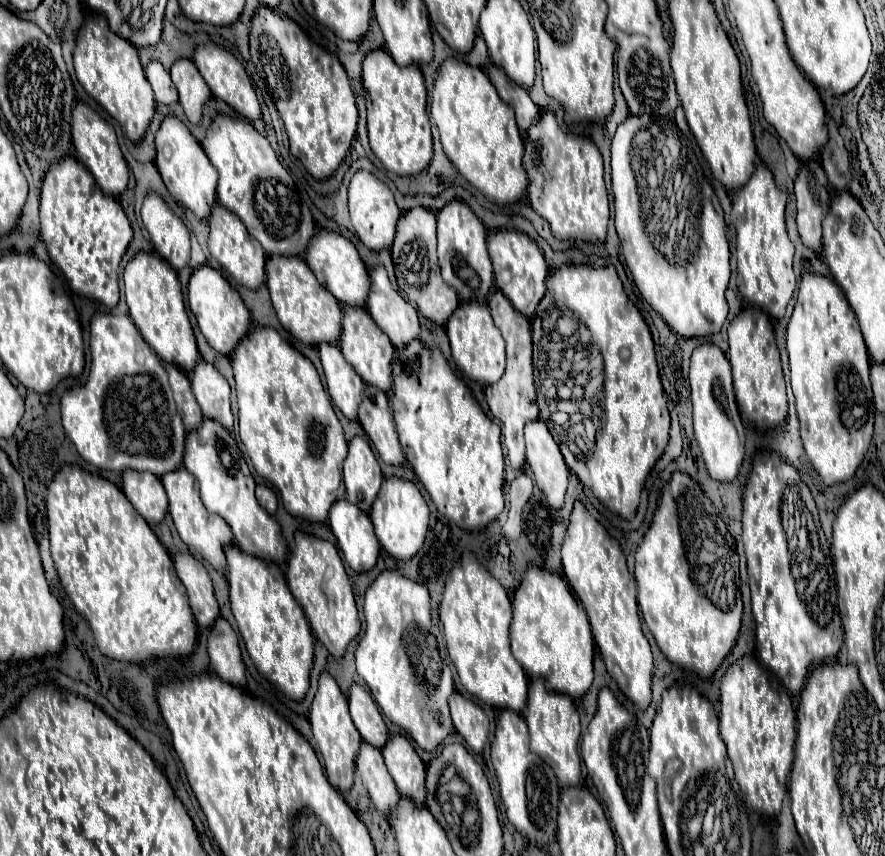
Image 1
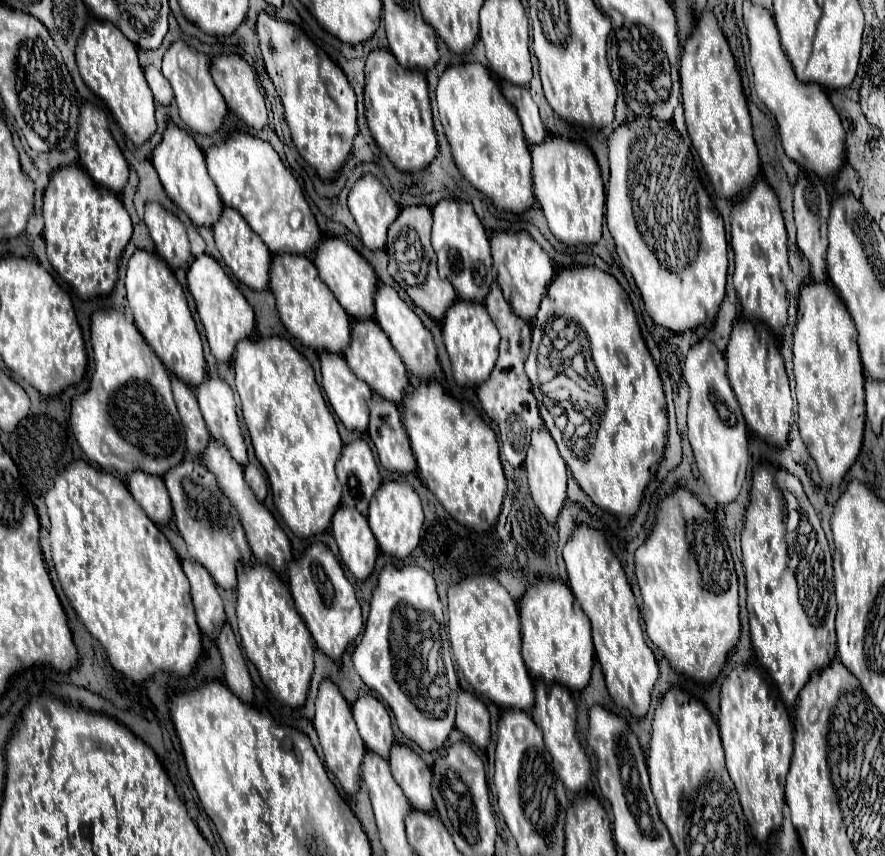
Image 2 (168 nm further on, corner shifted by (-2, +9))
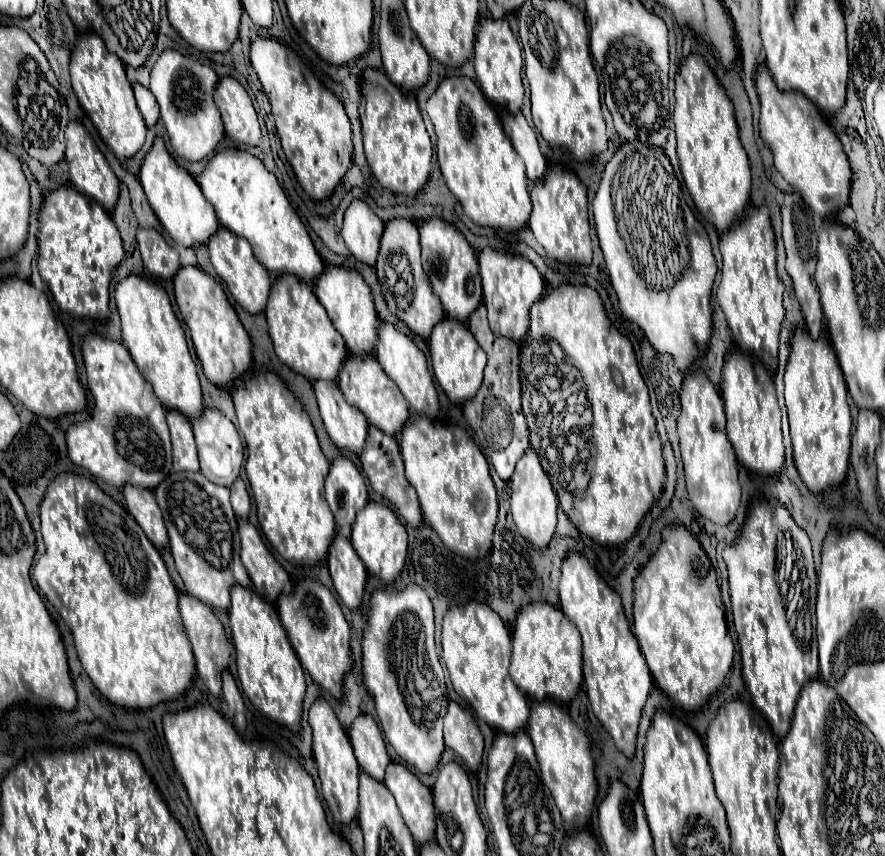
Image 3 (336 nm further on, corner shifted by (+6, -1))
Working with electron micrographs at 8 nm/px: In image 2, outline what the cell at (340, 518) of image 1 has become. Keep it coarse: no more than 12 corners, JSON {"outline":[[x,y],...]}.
{"outline":[[339,507],[331,533],[351,575],[367,579],[379,553],[367,519]]}

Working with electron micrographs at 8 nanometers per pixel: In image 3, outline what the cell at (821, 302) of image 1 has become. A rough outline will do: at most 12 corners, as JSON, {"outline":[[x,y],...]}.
{"outline":[[799,327],[785,371],[797,471],[843,483],[847,385],[831,341]]}

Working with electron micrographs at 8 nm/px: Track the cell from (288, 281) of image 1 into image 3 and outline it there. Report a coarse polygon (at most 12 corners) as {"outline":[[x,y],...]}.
{"outline":[[305,281],[271,287],[275,353],[309,379],[337,379],[347,347]]}

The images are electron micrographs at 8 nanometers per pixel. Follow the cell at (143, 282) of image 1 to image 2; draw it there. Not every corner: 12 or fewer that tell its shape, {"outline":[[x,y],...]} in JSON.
{"outline":[[135,251],[125,287],[135,327],[195,389],[201,337],[173,271]]}

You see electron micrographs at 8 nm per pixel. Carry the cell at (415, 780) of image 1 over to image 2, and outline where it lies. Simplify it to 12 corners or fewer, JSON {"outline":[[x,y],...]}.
{"outline":[[405,745],[389,757],[391,773],[417,811],[433,813],[431,769]]}

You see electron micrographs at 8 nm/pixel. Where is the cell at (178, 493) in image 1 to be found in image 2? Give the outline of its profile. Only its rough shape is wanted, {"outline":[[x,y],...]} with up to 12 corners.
{"outline":[[183,461],[163,481],[191,559],[219,587],[249,565],[217,477]]}

